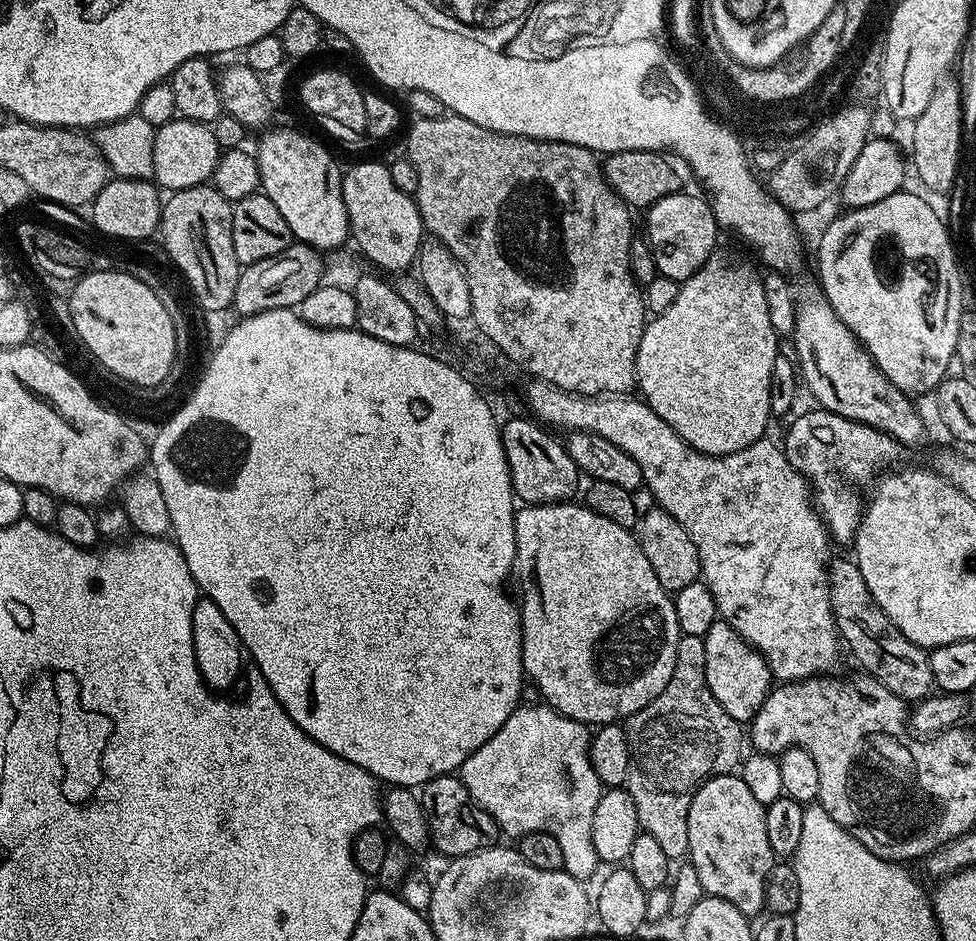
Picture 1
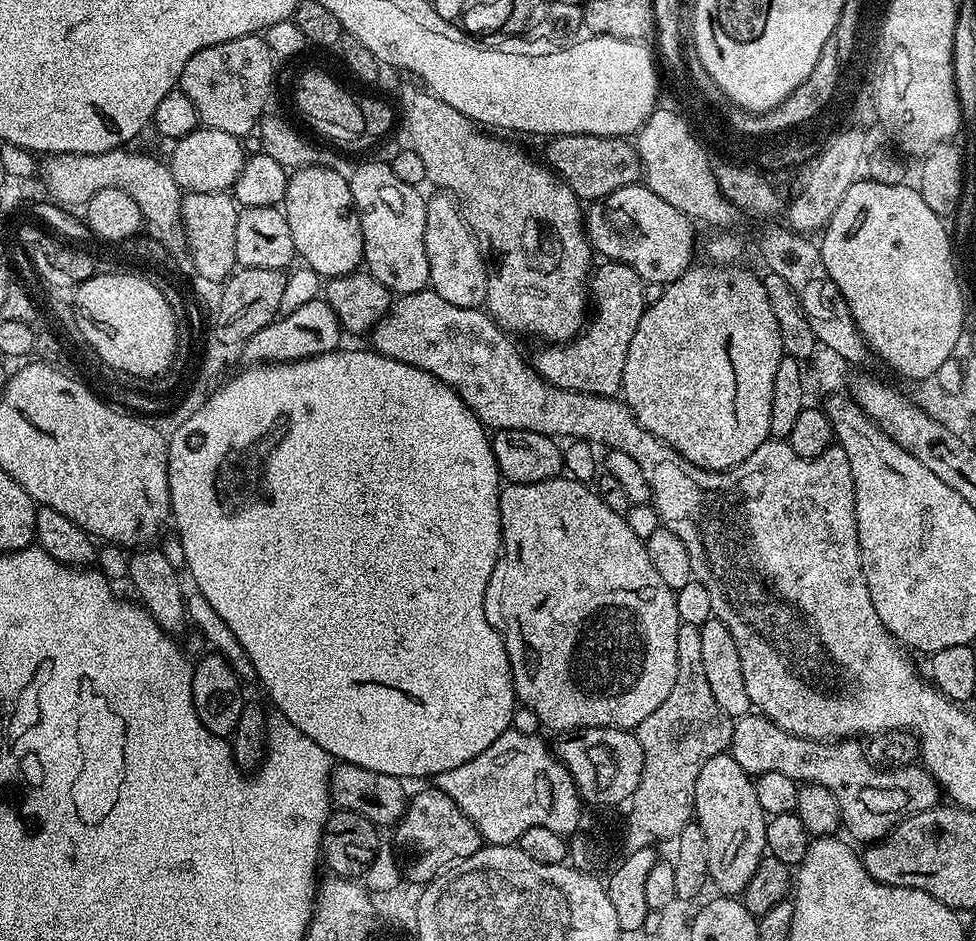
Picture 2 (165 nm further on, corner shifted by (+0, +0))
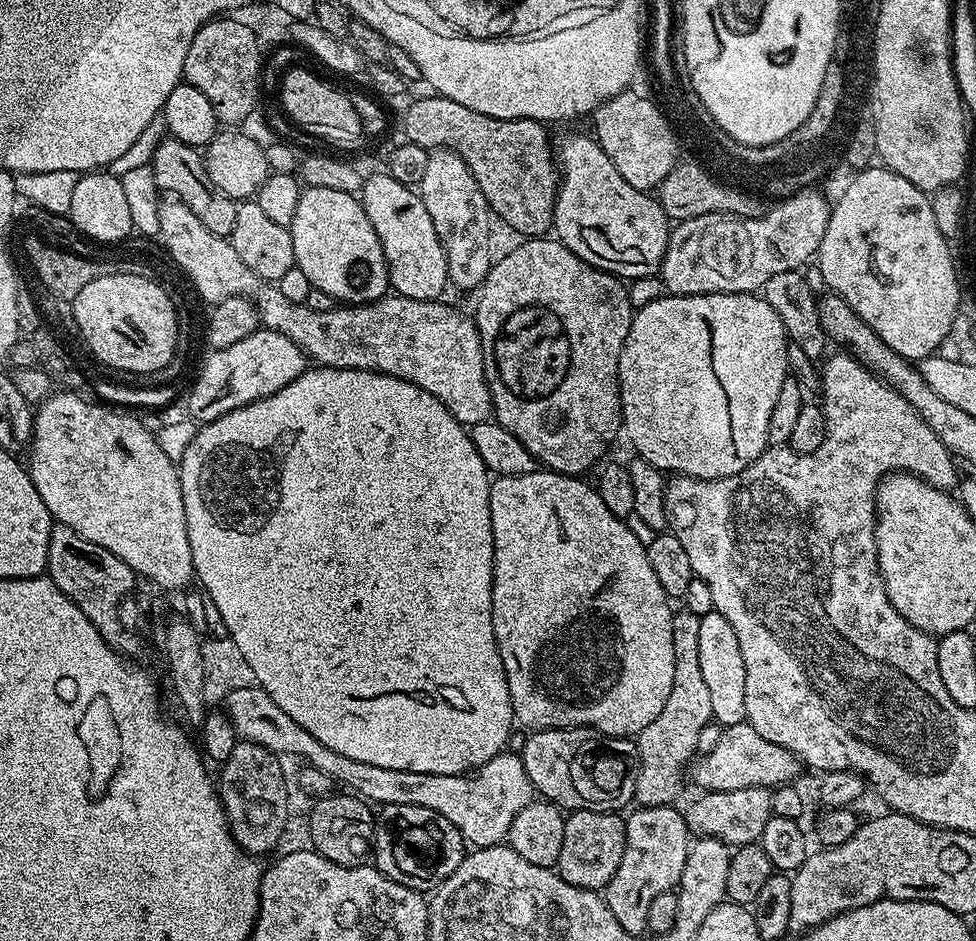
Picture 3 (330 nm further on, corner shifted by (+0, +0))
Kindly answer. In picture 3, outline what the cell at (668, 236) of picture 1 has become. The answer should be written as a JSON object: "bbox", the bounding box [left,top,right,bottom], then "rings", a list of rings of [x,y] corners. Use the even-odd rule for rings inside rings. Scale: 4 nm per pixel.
{"bbox":[552,135,670,281],"rings":[[[591,135],[566,137],[564,145],[560,148],[560,164],[564,167],[564,176],[562,172],[552,220],[555,235],[560,243],[565,244],[573,254],[590,266],[601,268],[604,272],[627,278],[629,281],[659,273],[670,235],[670,221],[662,210],[659,199],[630,186],[630,182],[626,182],[626,178],[618,174],[614,162],[606,158],[602,146]]]}

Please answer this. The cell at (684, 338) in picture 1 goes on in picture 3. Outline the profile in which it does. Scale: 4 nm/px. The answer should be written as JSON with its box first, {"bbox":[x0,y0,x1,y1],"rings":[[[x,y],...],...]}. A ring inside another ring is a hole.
{"bbox":[620,292,789,480],"rings":[[[715,292],[697,296],[674,296],[665,294],[646,306],[635,309],[630,334],[620,355],[620,411],[622,413],[622,432],[628,435],[632,448],[639,459],[654,466],[665,474],[693,476],[699,480],[717,480],[738,474],[746,470],[769,447],[770,413],[774,411],[774,402],[778,402],[778,393],[782,391],[782,382],[789,379],[788,371],[788,331],[784,329],[782,318],[765,300],[763,295],[751,292]]]}

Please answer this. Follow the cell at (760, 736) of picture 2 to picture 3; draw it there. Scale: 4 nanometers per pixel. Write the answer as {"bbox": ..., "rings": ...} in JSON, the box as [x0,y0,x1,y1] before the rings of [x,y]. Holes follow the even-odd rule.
{"bbox":[692,722,793,792],"rings":[[[747,722],[727,725],[714,750],[701,755],[696,762],[692,780],[700,790],[729,792],[747,788],[775,789],[777,786],[788,786],[793,783],[792,753],[774,742],[766,742],[766,738],[762,738],[762,734],[758,734],[758,730],[754,730],[754,726]]]}

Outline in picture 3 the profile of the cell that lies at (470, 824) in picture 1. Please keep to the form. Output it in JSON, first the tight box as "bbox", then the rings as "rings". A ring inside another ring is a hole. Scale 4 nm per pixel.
{"bbox":[374,805,466,889],"rings":[[[383,805],[374,820],[374,856],[375,867],[383,876],[388,876],[394,882],[404,884],[408,888],[419,889],[420,884],[439,886],[443,880],[450,878],[454,870],[464,861],[466,842],[462,834],[442,814],[434,810],[426,810],[426,806],[394,806]]]}

